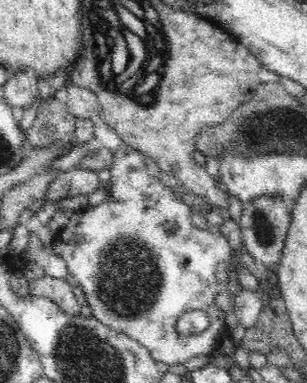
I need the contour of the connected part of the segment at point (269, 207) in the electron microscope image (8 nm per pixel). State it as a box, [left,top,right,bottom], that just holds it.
[239,196,291,269]

